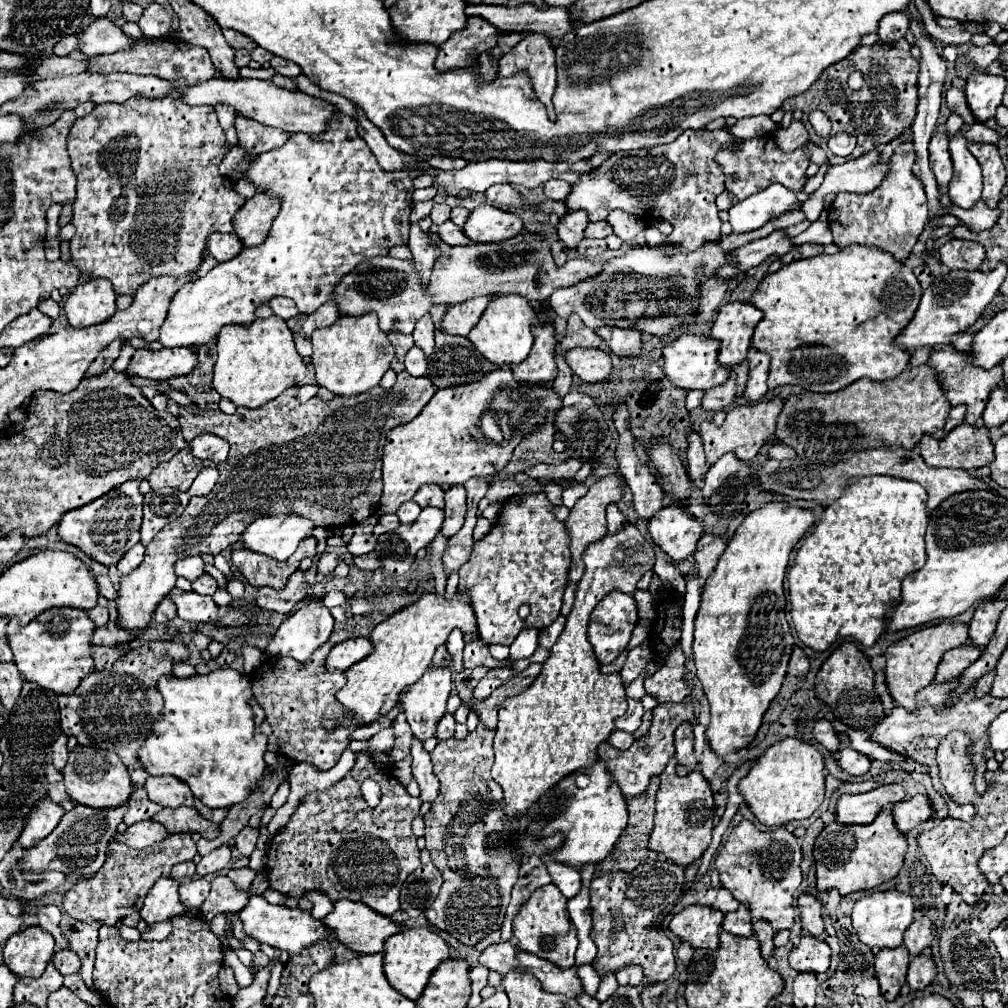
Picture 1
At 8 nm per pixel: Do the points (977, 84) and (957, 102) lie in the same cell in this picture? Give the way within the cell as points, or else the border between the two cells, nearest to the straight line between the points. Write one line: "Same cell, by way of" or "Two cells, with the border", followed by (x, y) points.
Two cells, with the border (964, 89), (966, 99), (968, 100), (968, 105), (970, 106), (970, 109), (972, 110), (972, 113), (974, 114), (976, 121)

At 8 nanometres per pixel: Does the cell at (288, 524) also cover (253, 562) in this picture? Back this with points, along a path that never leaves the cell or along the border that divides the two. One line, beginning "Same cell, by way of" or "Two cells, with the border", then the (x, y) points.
Two cells, with the border (244, 548), (268, 555), (268, 557), (278, 561), (287, 561), (296, 552), (300, 541), (312, 536)

